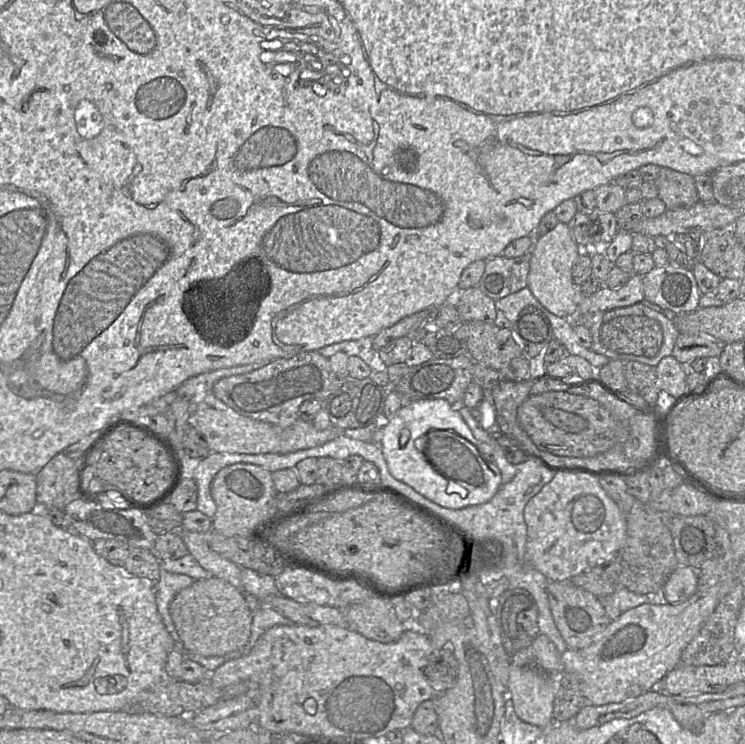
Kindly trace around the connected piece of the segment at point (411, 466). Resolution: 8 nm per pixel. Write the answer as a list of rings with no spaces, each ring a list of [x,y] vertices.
[[[444,399],[412,400],[401,407],[391,419],[381,422],[380,448],[391,475],[412,487],[428,500],[449,509],[462,509],[483,504],[498,491],[501,472],[480,451],[480,443],[464,422],[456,406]]]

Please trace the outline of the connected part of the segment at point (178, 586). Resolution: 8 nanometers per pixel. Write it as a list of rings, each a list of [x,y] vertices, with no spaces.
[[[160,565],[160,575],[159,580],[157,583],[155,583],[155,596],[156,596],[156,604],[158,612],[162,618],[163,624],[165,625],[167,631],[169,631],[170,636],[172,637],[174,641],[174,649],[179,649],[182,651],[182,644],[181,640],[179,638],[179,635],[175,629],[175,626],[173,624],[172,618],[170,616],[169,607],[170,603],[174,599],[174,597],[184,588],[190,586],[194,581],[198,579],[193,579],[187,575],[184,574],[173,574],[165,570]]]

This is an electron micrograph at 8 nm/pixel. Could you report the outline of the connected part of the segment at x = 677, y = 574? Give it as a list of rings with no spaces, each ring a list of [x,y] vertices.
[[[677,565],[662,587],[668,604],[678,604],[691,597],[698,589],[697,571]]]

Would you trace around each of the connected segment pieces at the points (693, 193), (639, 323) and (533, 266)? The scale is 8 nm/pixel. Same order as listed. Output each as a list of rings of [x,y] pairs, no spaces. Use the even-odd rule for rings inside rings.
[[[661,168],[655,185],[658,189],[658,198],[664,202],[667,210],[689,208],[699,202],[694,177],[691,175],[670,168]]]
[[[622,316],[602,325],[602,344],[619,354],[630,354],[653,358],[663,342],[660,324],[646,316]]]
[[[562,222],[547,234],[534,238],[527,287],[542,306],[558,317],[573,318],[578,313],[580,293],[579,286],[573,282],[572,269],[582,252],[568,225]]]

